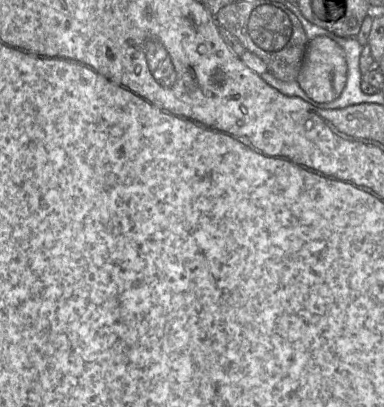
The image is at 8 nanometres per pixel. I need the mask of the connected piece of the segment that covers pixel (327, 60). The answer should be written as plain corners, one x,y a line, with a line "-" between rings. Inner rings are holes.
327,36
309,41
297,82
314,101
332,102
342,94
348,66
342,47

